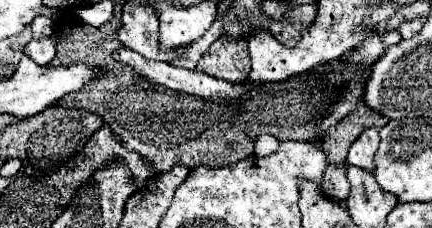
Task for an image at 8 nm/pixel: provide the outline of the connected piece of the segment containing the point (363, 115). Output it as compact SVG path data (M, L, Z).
M364 98L358 100L354 112L344 116L340 124L332 126L328 130L328 136L324 140L324 152L328 154L330 164L340 164L346 160L346 154L352 146L352 142L366 130L366 128L376 128L380 130L388 122L386 116L380 116L380 112L368 108L364 104Z

